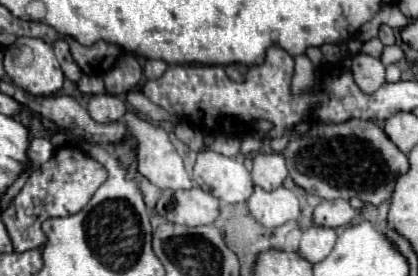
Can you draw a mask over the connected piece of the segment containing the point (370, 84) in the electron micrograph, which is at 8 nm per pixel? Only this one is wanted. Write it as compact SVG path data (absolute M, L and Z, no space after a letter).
M359 54L353 58L351 66L353 80L361 88L361 92L371 94L379 90L379 86L385 82L385 66L381 60L369 56L369 54Z

